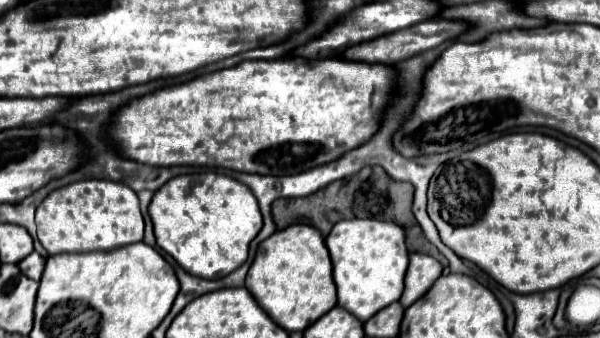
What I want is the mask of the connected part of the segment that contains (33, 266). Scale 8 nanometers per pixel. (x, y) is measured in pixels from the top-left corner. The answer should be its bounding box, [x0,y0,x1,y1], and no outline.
[18,252,44,282]

